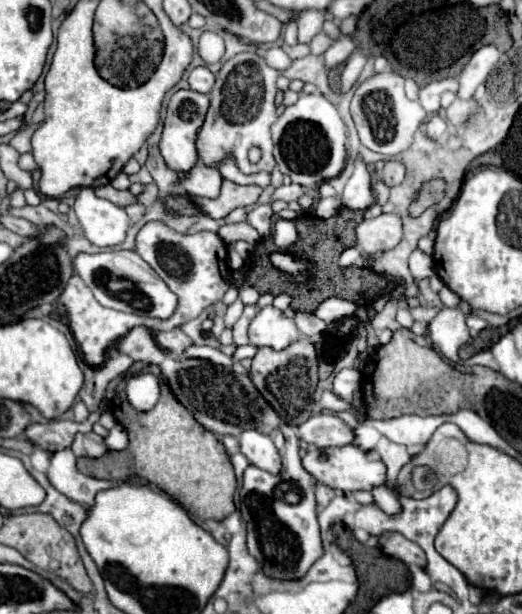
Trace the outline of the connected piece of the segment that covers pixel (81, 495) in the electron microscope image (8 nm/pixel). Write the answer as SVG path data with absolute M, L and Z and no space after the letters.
M64 448L64 450L58 450L52 454L48 480L68 500L82 504L84 508L94 506L94 496L100 490L108 490L108 488L118 486L118 482L114 482L114 480L98 480L98 478L78 472L76 470L76 456L72 454L70 448Z

